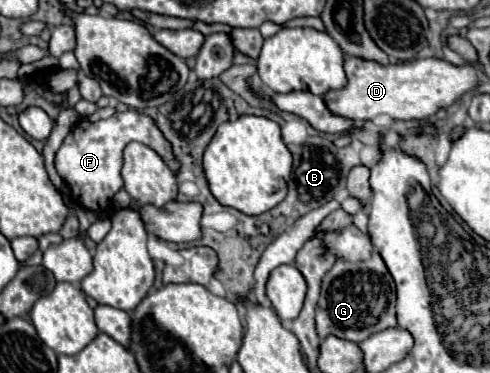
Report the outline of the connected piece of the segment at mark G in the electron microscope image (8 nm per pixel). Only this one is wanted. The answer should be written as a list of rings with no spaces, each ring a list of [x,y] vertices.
[[[378,253],[362,263],[338,259],[322,279],[322,293],[316,307],[316,331],[320,339],[336,335],[360,343],[370,335],[396,325],[396,285]]]

